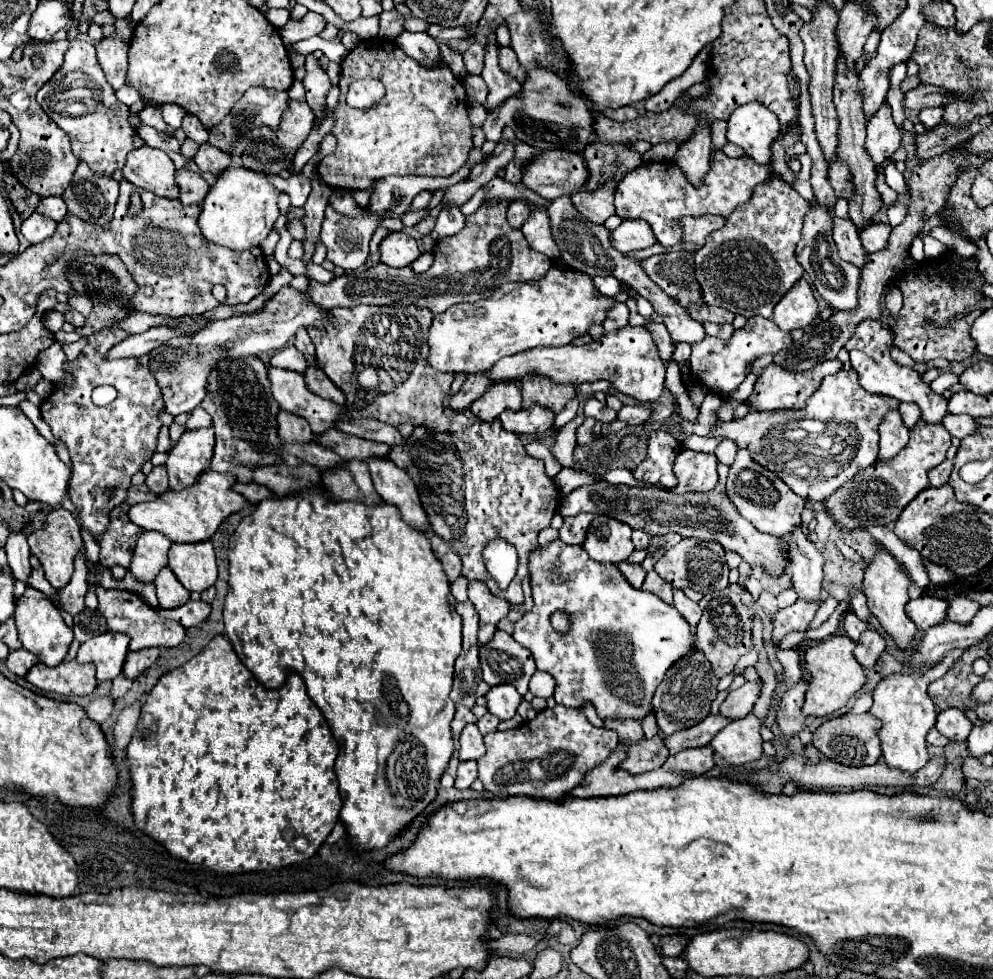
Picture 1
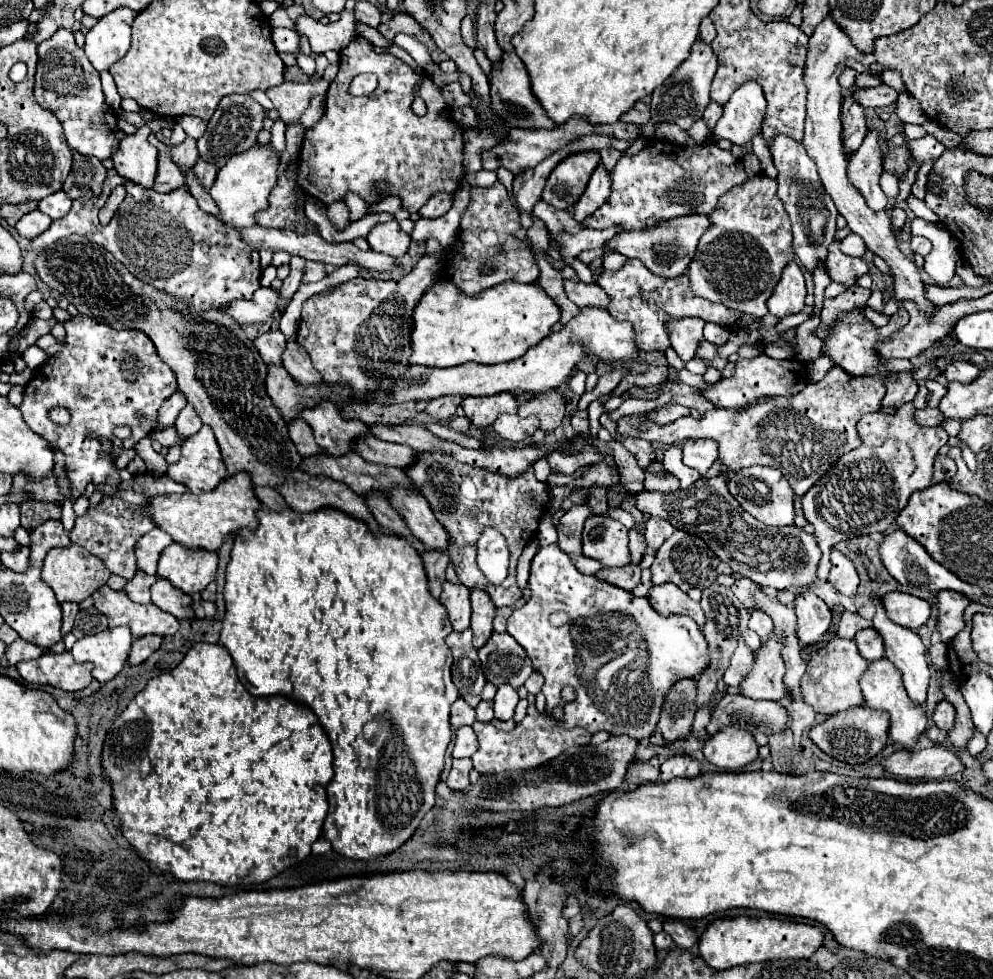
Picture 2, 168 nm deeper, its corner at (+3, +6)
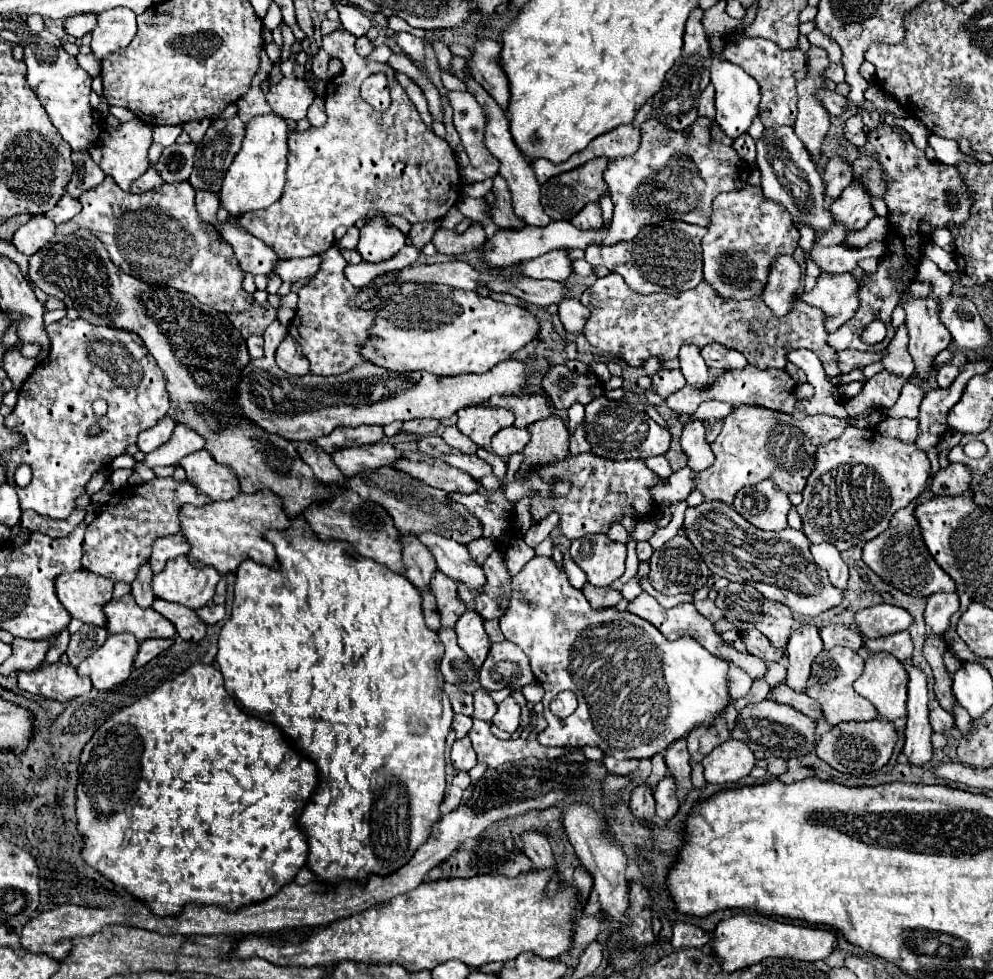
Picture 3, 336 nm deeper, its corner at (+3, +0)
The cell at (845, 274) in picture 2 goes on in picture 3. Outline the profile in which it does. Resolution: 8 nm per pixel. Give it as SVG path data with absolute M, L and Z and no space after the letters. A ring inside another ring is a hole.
M819 275L815 287L811 291L801 291L799 299L807 305L819 307L825 313L825 329L827 333L835 333L845 321L853 317L859 307L857 301L859 281L849 275Z

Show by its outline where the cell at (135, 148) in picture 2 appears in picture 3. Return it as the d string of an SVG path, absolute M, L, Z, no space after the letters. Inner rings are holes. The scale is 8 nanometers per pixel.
M131 119L127 123L121 123L113 129L103 129L99 135L99 147L101 147L101 163L99 167L103 169L105 175L113 177L115 183L123 189L129 191L129 185L133 179L139 179L147 169L149 169L149 159L147 159L147 149L153 143L153 127L145 125L139 119Z

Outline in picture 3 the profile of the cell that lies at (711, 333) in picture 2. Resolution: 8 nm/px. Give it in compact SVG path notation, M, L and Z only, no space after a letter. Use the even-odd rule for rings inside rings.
M707 345L701 349L701 355L707 363L707 367L713 367L713 369L723 369L723 371L729 371L729 369L743 369L747 365L745 357L733 349L725 349L723 345Z

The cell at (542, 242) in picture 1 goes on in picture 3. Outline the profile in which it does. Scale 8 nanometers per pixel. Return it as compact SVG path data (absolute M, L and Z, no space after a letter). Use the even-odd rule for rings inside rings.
M659 221L641 229L633 241L619 241L617 245L589 245L585 261L605 265L609 271L619 273L635 293L681 293L697 287L703 281L701 239L707 227L689 225L683 221Z

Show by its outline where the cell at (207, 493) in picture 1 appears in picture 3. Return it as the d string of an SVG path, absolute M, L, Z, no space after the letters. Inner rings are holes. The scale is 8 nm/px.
M269 489L253 495L239 493L231 501L209 503L201 507L183 505L179 511L179 519L181 519L181 533L187 537L191 545L187 559L193 567L213 567L221 575L235 573L245 559L269 567L279 567L275 549L265 539L265 531L269 529L285 531L289 527L289 517L283 511L281 499L273 495Z

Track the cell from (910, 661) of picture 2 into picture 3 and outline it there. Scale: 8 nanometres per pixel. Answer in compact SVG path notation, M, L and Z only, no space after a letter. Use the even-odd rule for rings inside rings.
M905 667L909 673L907 685L907 729L905 729L905 745L903 753L911 765L923 767L933 759L931 735L933 729L929 725L929 697L927 697L927 679L925 673L917 667Z

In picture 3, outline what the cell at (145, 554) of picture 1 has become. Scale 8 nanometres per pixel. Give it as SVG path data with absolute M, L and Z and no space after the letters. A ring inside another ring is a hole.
M181 533L173 535L173 537L157 539L153 543L153 555L149 559L153 573L161 573L169 559L175 559L177 555L187 555L187 553L189 553L189 543L185 541L185 535L181 535Z

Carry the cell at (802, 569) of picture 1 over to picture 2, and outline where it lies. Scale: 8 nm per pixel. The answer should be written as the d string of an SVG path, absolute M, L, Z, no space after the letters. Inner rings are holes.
M813 585L805 587L795 599L797 613L797 637L801 645L813 645L821 641L823 633L831 625L831 611L823 599L817 597Z

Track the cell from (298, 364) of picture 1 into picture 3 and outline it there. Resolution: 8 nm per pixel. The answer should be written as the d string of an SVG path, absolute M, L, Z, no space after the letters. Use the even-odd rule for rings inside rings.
M251 335L251 337L247 337L247 349L249 349L251 359L259 359L259 357L263 357L263 337L259 337L259 335Z

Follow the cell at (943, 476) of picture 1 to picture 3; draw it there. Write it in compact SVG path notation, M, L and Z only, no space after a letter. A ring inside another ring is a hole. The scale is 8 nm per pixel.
M951 463L949 467L941 469L931 479L931 493L933 495L963 495L971 487L971 473L969 467L963 463Z

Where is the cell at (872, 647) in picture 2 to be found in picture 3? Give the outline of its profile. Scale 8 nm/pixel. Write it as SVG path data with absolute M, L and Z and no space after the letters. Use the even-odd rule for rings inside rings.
M907 631L893 633L893 635L887 635L887 637L879 637L879 639L867 639L865 647L871 653L887 651L887 653L895 655L901 663L911 659L911 651L913 651L913 643L911 643L911 637L909 637Z

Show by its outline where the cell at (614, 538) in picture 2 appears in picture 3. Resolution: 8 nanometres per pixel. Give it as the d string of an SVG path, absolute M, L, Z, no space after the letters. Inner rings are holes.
M589 535L571 543L571 559L585 571L587 583L609 587L625 573L627 549L621 543L611 543L607 535Z

